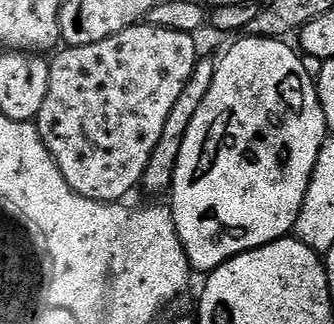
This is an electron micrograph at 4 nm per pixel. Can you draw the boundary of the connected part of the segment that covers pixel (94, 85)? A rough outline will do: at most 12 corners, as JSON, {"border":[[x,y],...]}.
{"border":[[152,25],[52,56],[35,122],[77,195],[142,182],[196,69]]}

